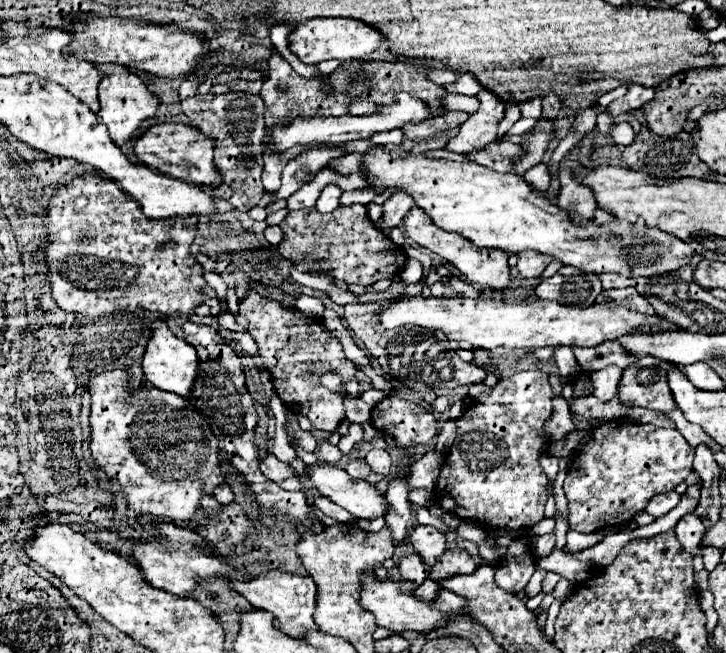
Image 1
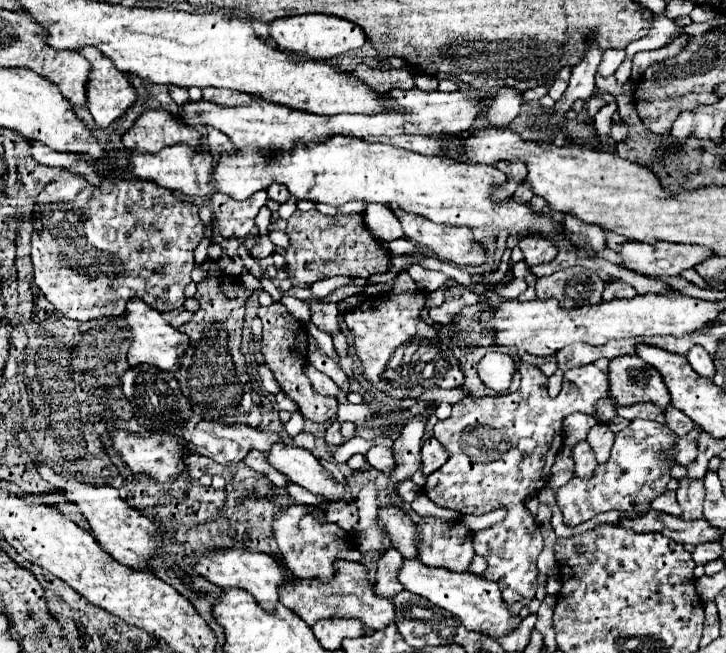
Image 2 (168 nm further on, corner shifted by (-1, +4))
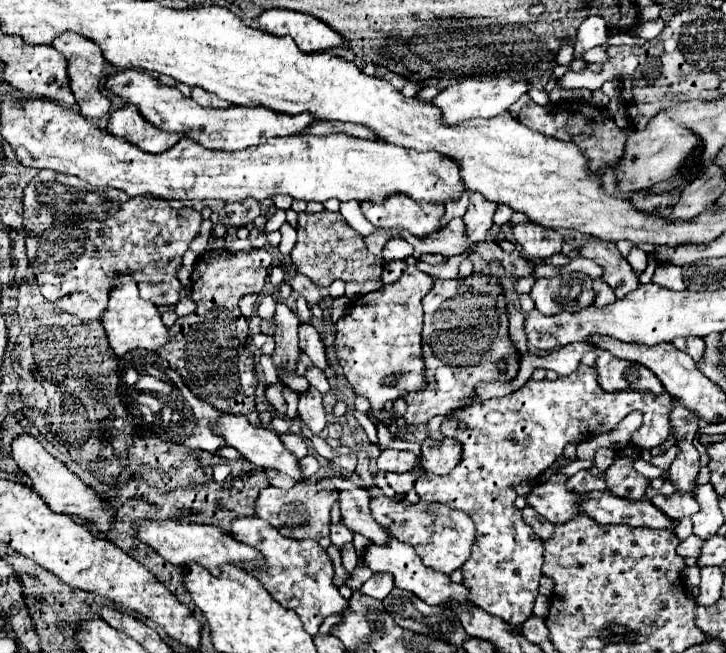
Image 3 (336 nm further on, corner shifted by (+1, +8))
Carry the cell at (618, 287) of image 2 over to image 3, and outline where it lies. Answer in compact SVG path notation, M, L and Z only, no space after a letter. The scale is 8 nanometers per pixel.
M602 278L594 280L594 292L596 292L594 304L598 304L598 306L604 306L604 304L610 304L612 300L616 300L616 294L612 292L612 288Z

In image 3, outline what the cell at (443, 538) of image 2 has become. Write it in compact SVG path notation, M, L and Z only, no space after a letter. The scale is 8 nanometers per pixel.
M376 496L372 498L372 516L400 542L410 544L416 550L416 554L422 558L422 562L438 572L452 574L470 556L470 548L474 540L474 524L470 516L466 516L460 510L444 508L442 504L424 502L424 500L420 500L418 504L410 504L408 500L394 502L386 496Z

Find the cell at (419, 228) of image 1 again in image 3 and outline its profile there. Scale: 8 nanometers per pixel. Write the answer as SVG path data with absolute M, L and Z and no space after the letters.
M390 196L384 204L362 202L364 216L378 228L404 228L418 238L438 230L444 216L440 204L420 204L408 196Z

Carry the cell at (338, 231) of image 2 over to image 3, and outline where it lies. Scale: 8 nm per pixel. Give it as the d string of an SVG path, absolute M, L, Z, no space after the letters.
M298 212L298 242L290 254L296 270L308 276L316 286L330 286L334 280L380 280L382 276L382 258L372 256L364 248L364 238L348 226L348 222L334 212Z

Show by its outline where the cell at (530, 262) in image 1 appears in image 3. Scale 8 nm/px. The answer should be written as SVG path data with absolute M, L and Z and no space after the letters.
M532 222L516 224L512 232L520 248L536 260L546 260L558 254L564 244L564 238L560 232L550 230L550 228L540 228L538 224L532 224Z

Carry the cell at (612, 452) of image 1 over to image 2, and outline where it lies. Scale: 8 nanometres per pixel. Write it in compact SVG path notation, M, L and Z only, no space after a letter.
M632 420L628 428L616 434L612 456L606 464L600 464L596 468L594 478L572 478L568 484L556 490L556 504L564 516L564 524L578 526L608 510L648 512L650 502L666 492L670 468L674 466L674 440L676 434L664 424L654 424L650 420Z

